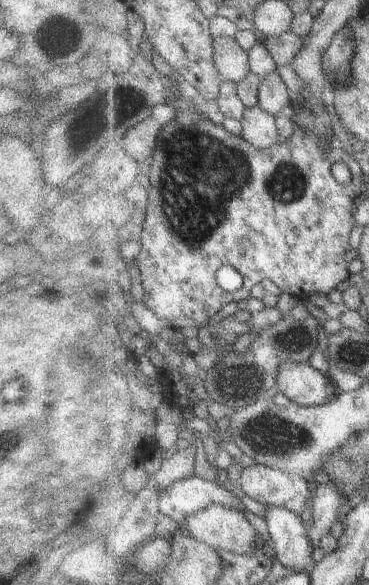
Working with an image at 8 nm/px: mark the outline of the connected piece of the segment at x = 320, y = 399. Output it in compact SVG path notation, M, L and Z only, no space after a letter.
M280 361L277 366L278 379L276 387L280 397L290 399L300 405L322 405L332 403L334 396L338 395L336 386L329 380L328 375L316 368L312 368L310 363Z

